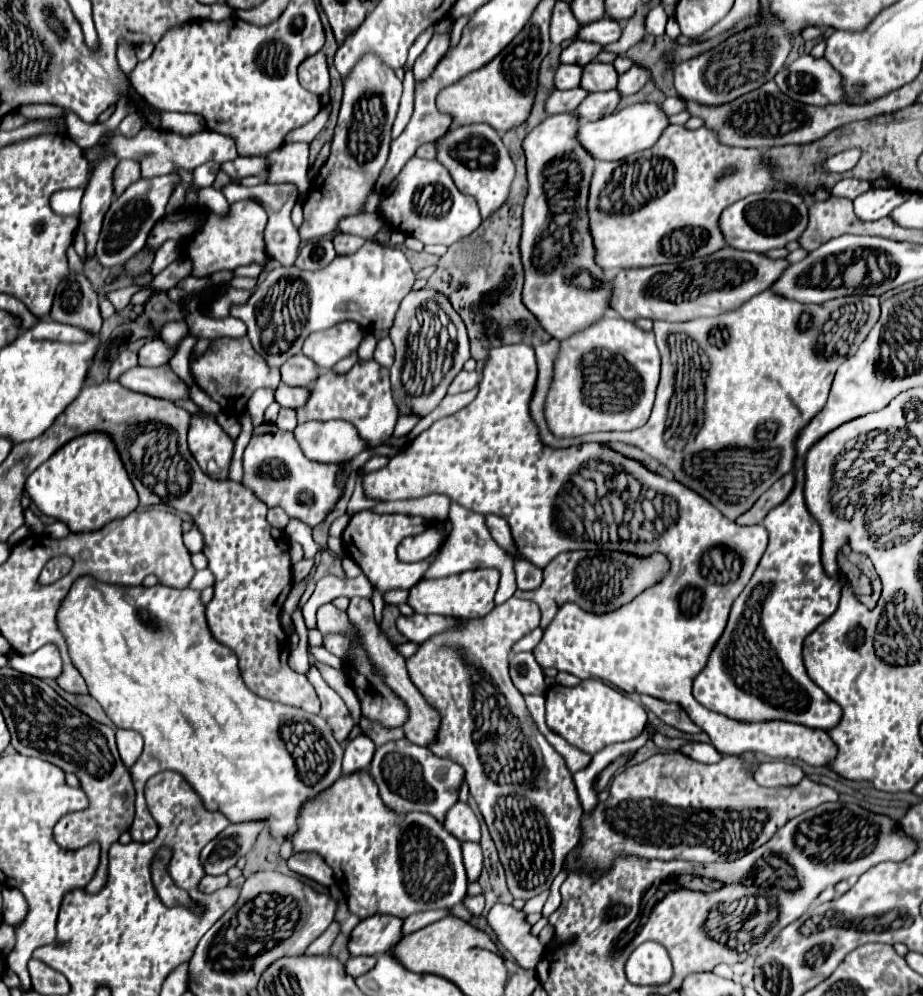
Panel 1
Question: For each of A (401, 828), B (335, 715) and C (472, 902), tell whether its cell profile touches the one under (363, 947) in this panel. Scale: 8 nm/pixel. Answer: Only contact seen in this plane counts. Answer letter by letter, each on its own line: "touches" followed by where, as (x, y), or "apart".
A: touches (382, 914)
B: apart
C: apart

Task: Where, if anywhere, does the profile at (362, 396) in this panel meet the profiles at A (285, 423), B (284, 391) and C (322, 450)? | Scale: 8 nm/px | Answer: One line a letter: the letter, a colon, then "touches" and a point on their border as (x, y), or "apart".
A: touches (296, 416)
B: touches (304, 399)
C: touches (338, 419)

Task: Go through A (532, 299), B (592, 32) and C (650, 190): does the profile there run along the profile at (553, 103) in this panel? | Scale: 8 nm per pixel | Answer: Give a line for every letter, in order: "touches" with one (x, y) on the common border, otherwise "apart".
A: touches (559, 113)
B: apart
C: apart

